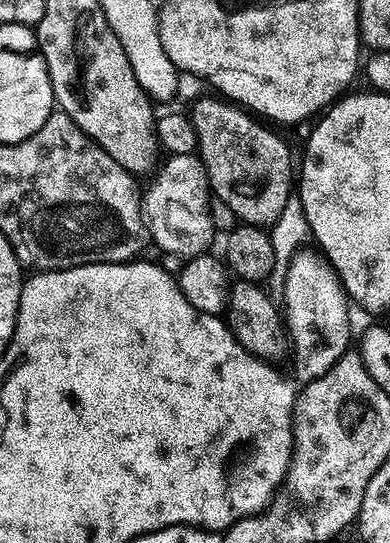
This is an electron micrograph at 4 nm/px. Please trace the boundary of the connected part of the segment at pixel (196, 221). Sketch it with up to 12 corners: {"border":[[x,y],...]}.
{"border":[[170,156],[145,189],[153,243],[198,256],[216,231],[206,167]]}

